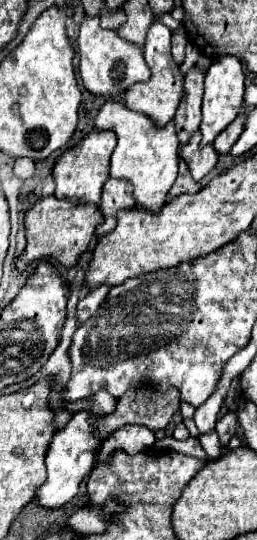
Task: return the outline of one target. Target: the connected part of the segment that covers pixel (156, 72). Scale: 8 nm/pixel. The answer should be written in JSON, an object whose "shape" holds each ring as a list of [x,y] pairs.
{"shape":[[[155,22],[149,32],[147,32],[147,42],[143,46],[143,54],[147,60],[147,66],[151,68],[151,78],[147,82],[137,82],[133,84],[127,92],[125,92],[125,106],[135,110],[135,112],[143,112],[145,116],[149,116],[157,126],[165,126],[173,120],[177,106],[183,98],[183,74],[179,72],[179,66],[175,64],[173,56],[171,56],[171,30],[161,24]]]}

